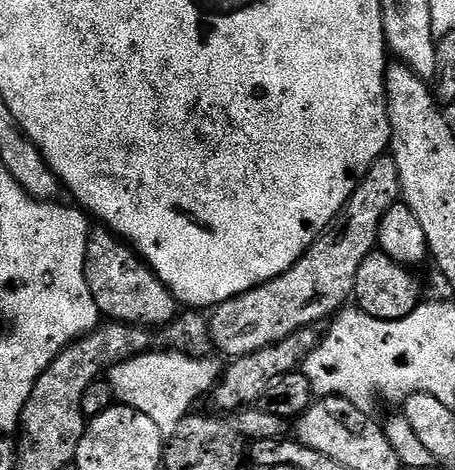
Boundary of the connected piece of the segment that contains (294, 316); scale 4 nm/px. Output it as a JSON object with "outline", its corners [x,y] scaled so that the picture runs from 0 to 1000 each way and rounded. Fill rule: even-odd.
{"outline":[[[862,330],[835,332],[785,391],[771,423],[752,438],[749,453],[653,551],[640,574],[466,657],[457,685],[468,740],[486,747],[488,760],[501,762],[560,753],[622,728],[622,719],[644,715],[657,702],[703,691],[703,681],[721,683],[752,662],[776,630],[789,566],[831,526],[837,466],[879,426],[877,362]]]}

